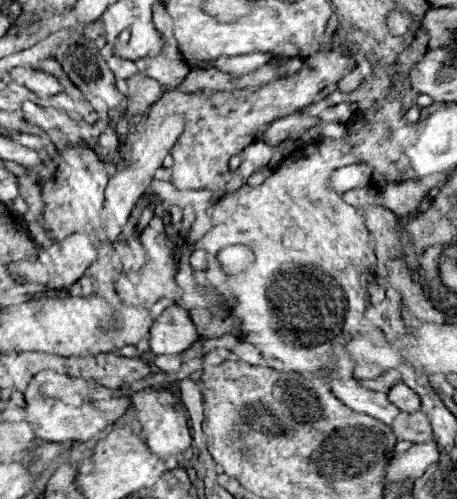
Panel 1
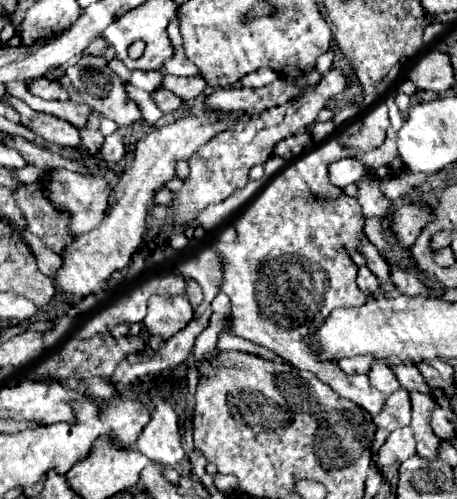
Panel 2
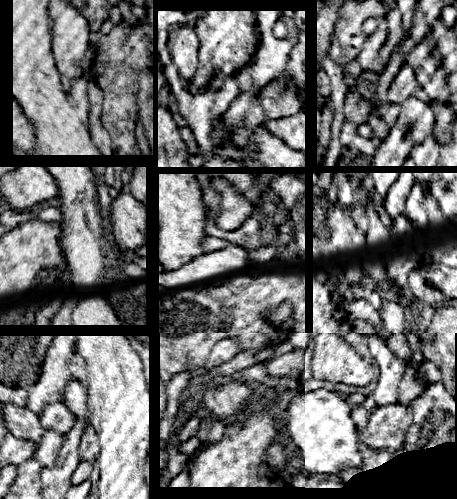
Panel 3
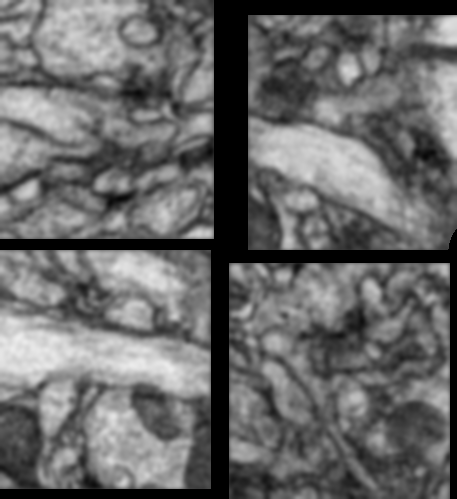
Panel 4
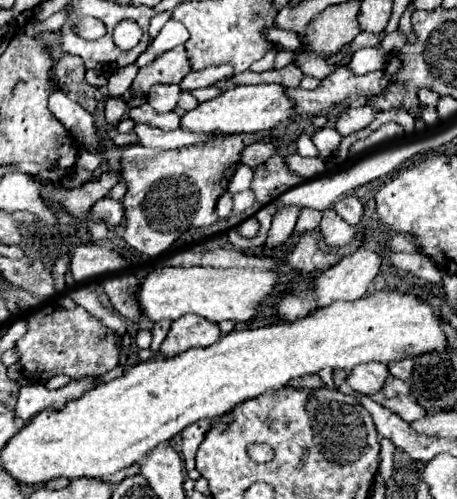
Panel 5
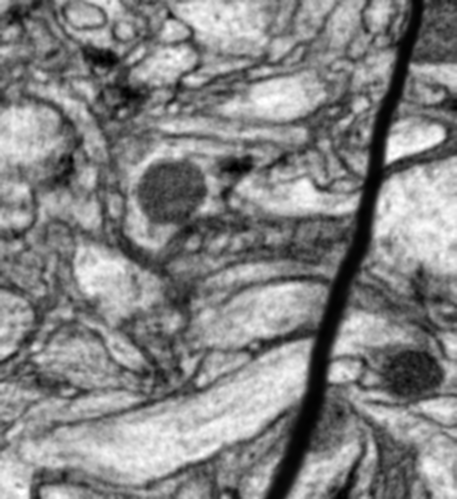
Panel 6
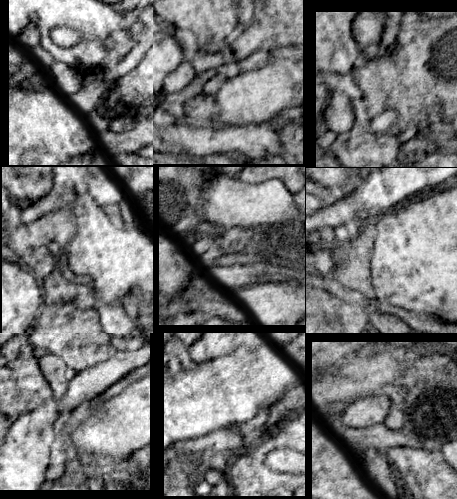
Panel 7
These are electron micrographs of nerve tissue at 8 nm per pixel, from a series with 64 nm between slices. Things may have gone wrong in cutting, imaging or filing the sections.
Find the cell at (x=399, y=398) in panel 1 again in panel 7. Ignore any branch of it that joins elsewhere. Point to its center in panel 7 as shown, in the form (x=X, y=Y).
(x=372, y=409)

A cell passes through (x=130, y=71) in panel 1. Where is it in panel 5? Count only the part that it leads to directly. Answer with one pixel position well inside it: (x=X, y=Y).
(x=163, y=98)

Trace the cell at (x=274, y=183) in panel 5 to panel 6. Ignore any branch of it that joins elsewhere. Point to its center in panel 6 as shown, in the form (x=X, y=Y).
(x=308, y=162)

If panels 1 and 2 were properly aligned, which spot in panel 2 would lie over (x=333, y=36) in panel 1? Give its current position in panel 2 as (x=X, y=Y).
(x=333, y=56)

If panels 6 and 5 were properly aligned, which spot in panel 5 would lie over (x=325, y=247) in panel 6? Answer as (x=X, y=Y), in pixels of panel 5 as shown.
(x=301, y=237)

